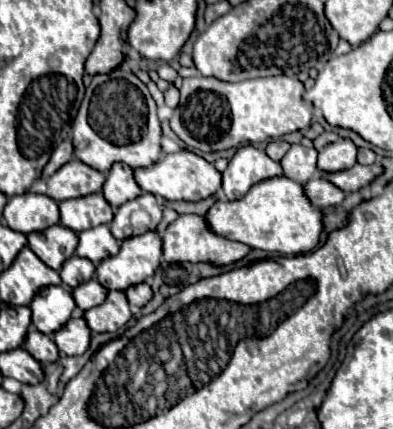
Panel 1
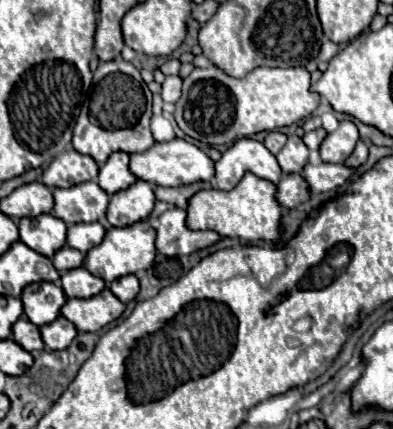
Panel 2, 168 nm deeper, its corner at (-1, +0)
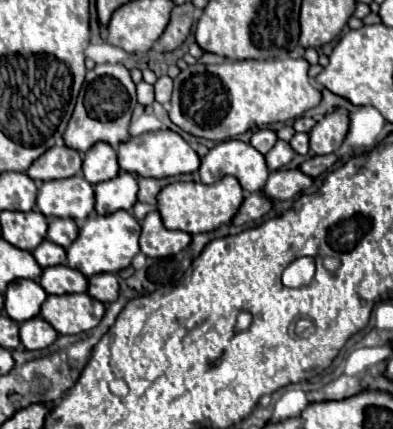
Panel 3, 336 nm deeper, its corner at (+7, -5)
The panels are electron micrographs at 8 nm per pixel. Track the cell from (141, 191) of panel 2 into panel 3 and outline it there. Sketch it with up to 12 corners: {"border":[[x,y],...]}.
{"border":[[120,172],[94,186],[96,214],[132,210],[136,176]]}

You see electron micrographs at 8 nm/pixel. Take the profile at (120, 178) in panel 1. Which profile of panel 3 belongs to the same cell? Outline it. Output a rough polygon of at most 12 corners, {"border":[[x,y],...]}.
{"border":[[106,142],[84,154],[82,172],[90,184],[116,178],[116,150]]}

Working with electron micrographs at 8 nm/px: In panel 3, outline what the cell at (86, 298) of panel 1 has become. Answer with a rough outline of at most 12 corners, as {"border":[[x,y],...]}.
{"border":[[70,266],[44,270],[40,286],[48,294],[88,290],[88,278]]}

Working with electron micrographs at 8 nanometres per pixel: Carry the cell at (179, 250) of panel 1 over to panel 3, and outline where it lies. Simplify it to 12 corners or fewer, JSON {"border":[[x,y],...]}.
{"border":[[160,212],[142,222],[140,250],[166,258],[188,248],[188,232],[172,232]]}

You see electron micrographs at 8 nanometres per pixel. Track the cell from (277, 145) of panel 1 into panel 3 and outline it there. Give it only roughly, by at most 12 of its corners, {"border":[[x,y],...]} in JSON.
{"border":[[262,128],[254,132],[250,144],[268,154],[278,142],[276,132]]}

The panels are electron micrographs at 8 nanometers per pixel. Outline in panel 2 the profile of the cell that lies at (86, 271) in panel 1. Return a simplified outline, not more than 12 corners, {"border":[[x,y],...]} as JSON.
{"border":[[68,245],[52,257],[58,273],[84,265],[84,255]]}

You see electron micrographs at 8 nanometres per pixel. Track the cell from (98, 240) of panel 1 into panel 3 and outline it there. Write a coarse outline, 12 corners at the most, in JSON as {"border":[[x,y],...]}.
{"border":[[52,218],[48,240],[68,248],[80,228],[70,218]]}

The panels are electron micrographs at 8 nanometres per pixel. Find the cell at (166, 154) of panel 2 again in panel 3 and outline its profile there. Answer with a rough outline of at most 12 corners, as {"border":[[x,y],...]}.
{"border":[[172,130],[130,138],[118,164],[134,176],[198,172],[200,158]]}

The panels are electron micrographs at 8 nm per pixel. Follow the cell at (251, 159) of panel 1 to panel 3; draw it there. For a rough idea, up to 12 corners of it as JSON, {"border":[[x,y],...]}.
{"border":[[242,140],[216,144],[202,158],[202,184],[232,174],[258,192],[270,170]]}

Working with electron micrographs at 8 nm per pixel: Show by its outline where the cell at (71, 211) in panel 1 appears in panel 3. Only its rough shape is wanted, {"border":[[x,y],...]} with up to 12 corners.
{"border":[[84,176],[40,186],[46,218],[80,224],[94,214],[94,188]]}

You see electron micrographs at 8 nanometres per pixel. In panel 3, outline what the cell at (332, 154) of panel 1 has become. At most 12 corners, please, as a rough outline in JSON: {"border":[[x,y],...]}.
{"border":[[328,114],[310,132],[312,154],[330,154],[348,134],[348,114]]}

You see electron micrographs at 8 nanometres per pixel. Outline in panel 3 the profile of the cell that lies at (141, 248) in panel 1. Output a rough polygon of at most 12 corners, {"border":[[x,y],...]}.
{"border":[[130,212],[90,216],[66,250],[86,278],[116,274],[140,254]]}

